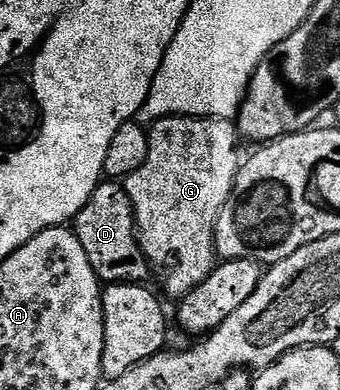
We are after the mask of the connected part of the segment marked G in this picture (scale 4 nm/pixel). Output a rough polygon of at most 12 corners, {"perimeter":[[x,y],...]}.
{"perimeter":[[159,118],[124,179],[142,251],[181,300],[214,271],[235,123]]}

